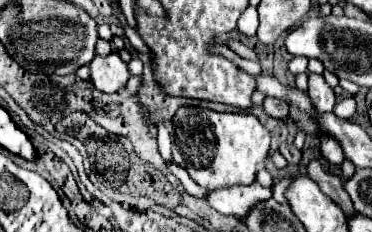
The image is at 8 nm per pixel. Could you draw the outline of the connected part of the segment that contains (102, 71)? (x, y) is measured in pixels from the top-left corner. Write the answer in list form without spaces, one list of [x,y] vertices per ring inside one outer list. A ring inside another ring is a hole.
[[[115,50],[109,56],[105,56],[105,58],[95,56],[91,60],[89,68],[91,68],[93,86],[97,90],[105,92],[105,94],[113,94],[113,92],[125,88],[127,80],[131,78],[127,62],[123,62],[119,52],[115,52]]]

